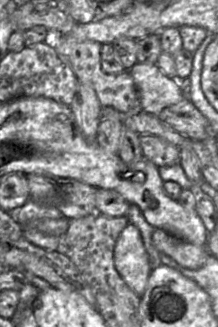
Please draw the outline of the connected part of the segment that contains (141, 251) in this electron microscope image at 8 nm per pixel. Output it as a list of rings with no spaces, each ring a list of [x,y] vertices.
[[[129,223],[120,233],[114,250],[115,266],[138,296],[146,290],[152,268],[139,229]]]

